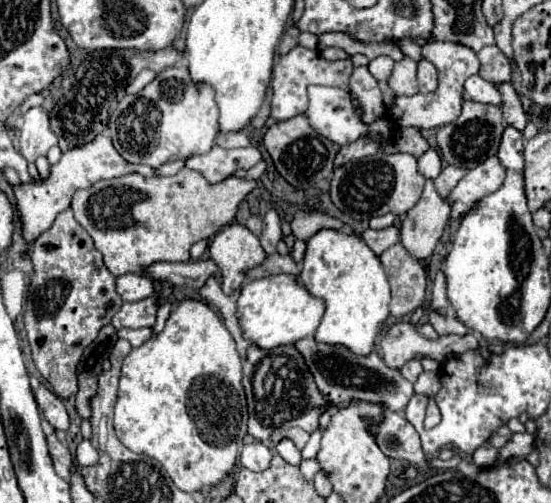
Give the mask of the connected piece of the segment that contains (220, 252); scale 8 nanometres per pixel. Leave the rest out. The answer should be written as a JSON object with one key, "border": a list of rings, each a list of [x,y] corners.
{"border":[[[238,223],[224,227],[212,239],[208,253],[220,271],[220,285],[226,293],[236,291],[244,283],[244,275],[266,259],[258,237]]]}

